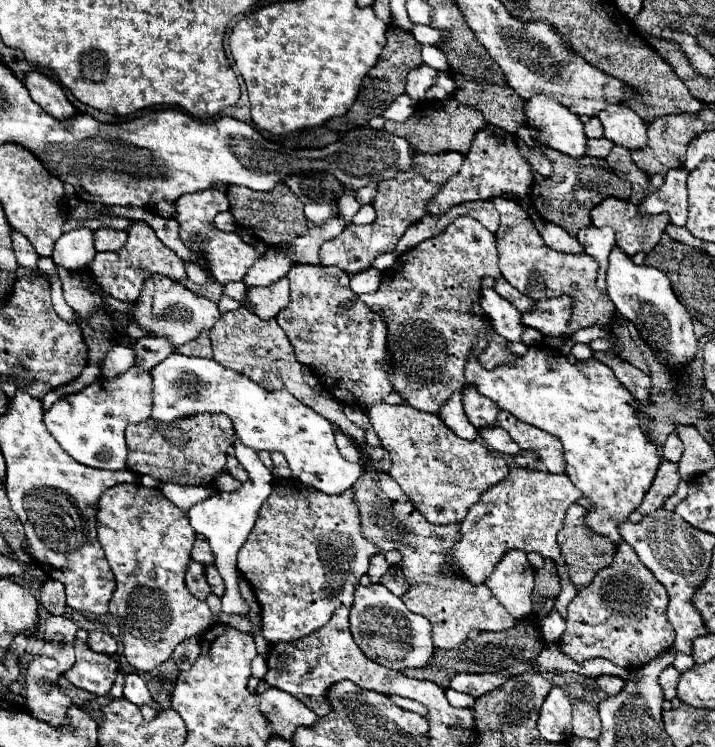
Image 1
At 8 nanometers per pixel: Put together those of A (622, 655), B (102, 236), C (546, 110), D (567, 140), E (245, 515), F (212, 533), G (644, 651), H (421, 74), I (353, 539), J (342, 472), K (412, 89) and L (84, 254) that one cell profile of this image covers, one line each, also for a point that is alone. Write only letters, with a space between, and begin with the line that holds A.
A G
B
C D
E F
H K
I
J
L

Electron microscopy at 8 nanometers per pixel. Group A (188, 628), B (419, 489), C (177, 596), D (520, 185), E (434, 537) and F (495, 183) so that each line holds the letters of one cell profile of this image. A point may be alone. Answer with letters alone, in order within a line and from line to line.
A C
B
D F
E

